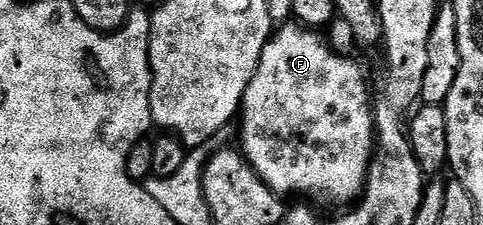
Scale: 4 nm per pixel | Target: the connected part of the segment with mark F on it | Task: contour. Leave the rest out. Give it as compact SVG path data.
M301 24L279 25L271 33L256 76L252 76L242 97L240 152L276 195L299 194L302 197L299 199L314 204L323 202L326 206L346 208L361 199L374 160L376 131L372 90L365 72L352 59L337 54L318 34L321 33Z

